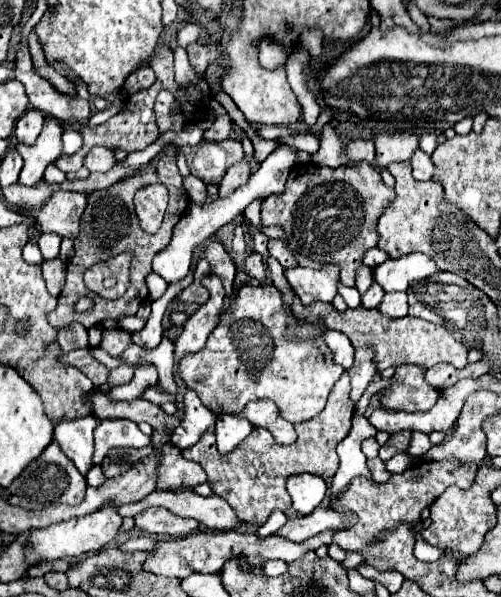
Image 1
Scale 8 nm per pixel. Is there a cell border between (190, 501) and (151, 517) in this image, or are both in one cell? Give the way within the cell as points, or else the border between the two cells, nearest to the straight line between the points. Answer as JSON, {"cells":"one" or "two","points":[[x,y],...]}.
{"cells":"two","points":[[134,518],[137,516],[137,513],[143,512],[146,508],[164,507],[178,516],[199,520],[199,526]]}

